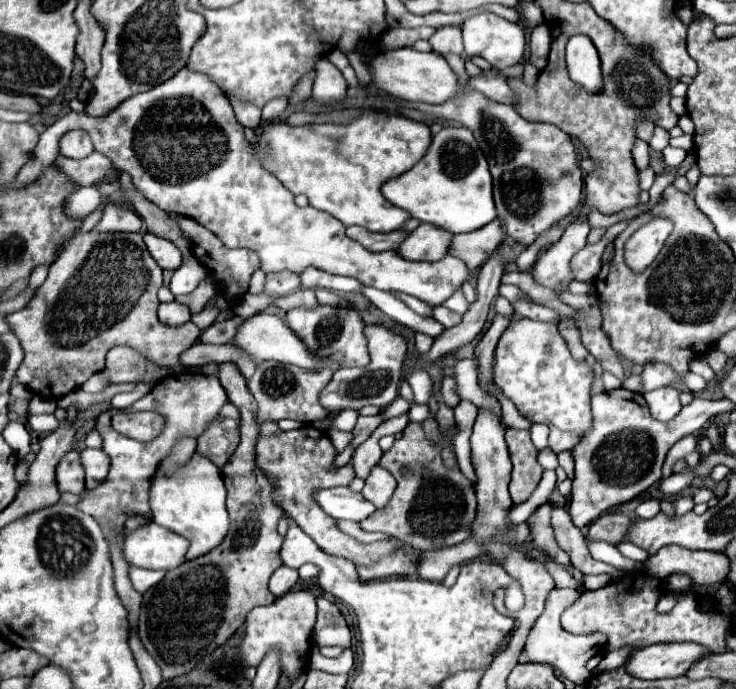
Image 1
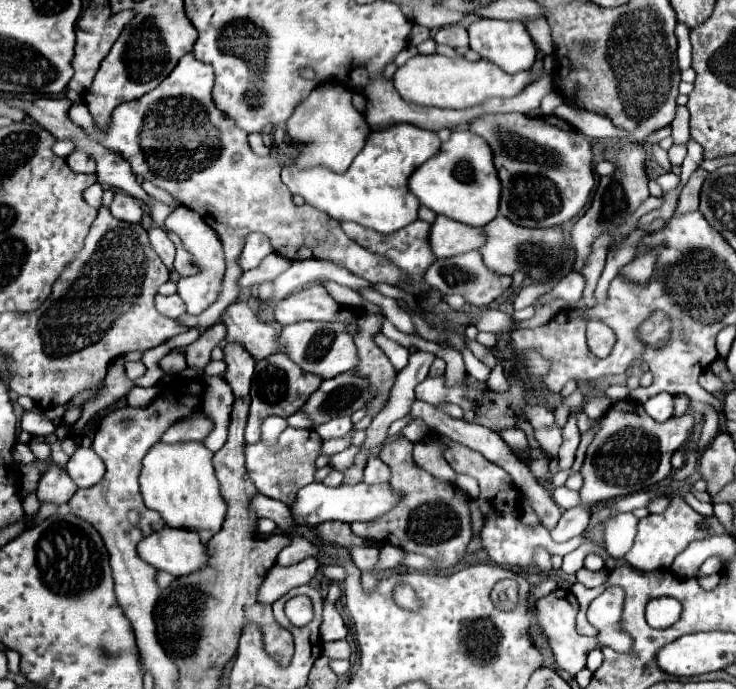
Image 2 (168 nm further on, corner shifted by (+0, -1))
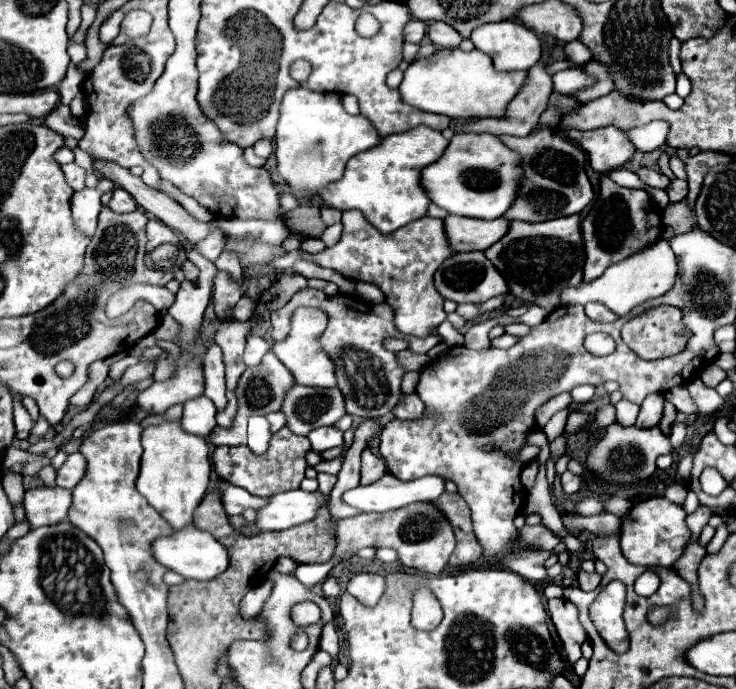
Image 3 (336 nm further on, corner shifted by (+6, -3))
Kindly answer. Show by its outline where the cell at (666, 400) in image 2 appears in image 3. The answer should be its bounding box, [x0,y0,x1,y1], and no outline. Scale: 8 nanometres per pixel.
[635,394,665,428]

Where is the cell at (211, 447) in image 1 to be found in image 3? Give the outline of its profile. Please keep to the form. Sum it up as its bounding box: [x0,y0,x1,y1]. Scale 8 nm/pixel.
[205,344,227,410]

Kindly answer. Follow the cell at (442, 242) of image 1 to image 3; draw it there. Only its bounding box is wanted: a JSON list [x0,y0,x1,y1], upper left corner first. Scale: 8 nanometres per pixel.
[445,216,511,252]

